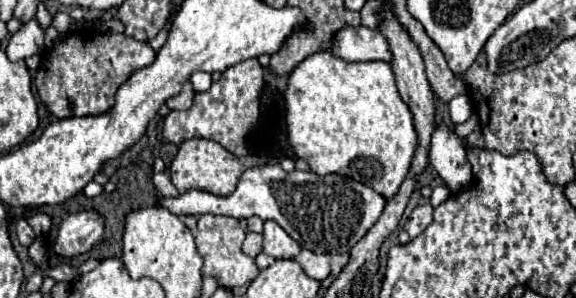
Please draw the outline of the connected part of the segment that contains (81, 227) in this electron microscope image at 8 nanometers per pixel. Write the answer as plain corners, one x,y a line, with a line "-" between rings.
96,210
70,214
58,230
54,250
60,256
78,256
88,252
104,238
104,218

